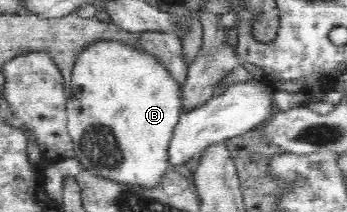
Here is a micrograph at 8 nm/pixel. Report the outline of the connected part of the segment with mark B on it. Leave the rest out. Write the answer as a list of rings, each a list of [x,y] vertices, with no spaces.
[[[97,40],[78,55],[72,69],[74,95],[67,99],[67,129],[75,144],[75,157],[85,171],[116,184],[155,189],[171,170],[169,144],[180,117],[180,87],[155,56],[140,47],[133,48],[115,40]]]

